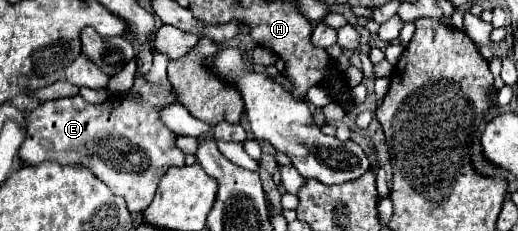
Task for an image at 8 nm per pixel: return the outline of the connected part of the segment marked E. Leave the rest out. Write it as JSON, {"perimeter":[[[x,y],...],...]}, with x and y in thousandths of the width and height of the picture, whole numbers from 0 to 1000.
{"perimeter":[[[297,234],[297,277],[290,312],[274,320],[263,303],[259,372],[232,416],[216,416],[197,450],[170,450],[154,407],[112,424],[100,442],[85,442],[81,459],[66,468],[50,494],[50,597],[39,632],[39,693],[54,719],[73,719],[81,701],[112,701],[120,719],[158,719],[181,762],[189,762],[197,788],[212,805],[212,823],[224,848],[236,848],[247,883],[251,918],[274,918],[290,892],[297,831],[305,814],[305,788],[313,753],[332,719],[355,719],[355,658],[340,632],[340,580],[320,554],[320,537],[309,511],[309,476],[336,450],[332,372],[320,329],[324,242],[320,234]]]}

